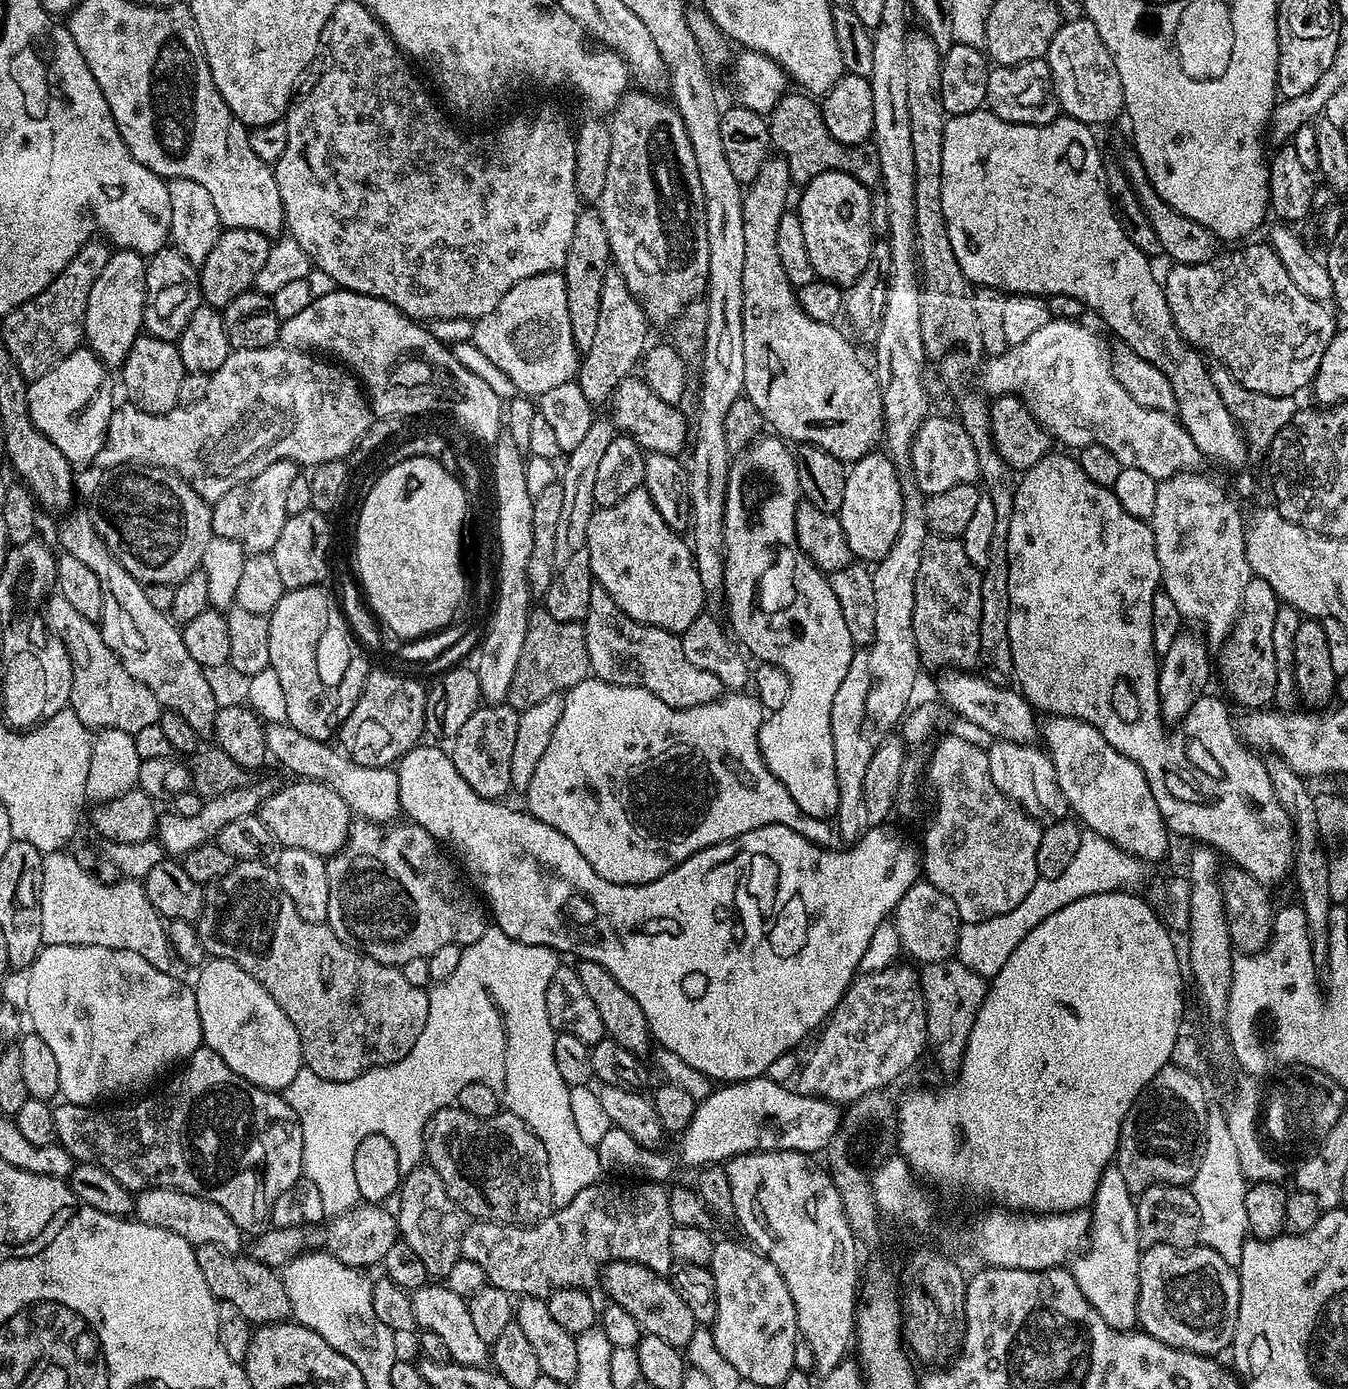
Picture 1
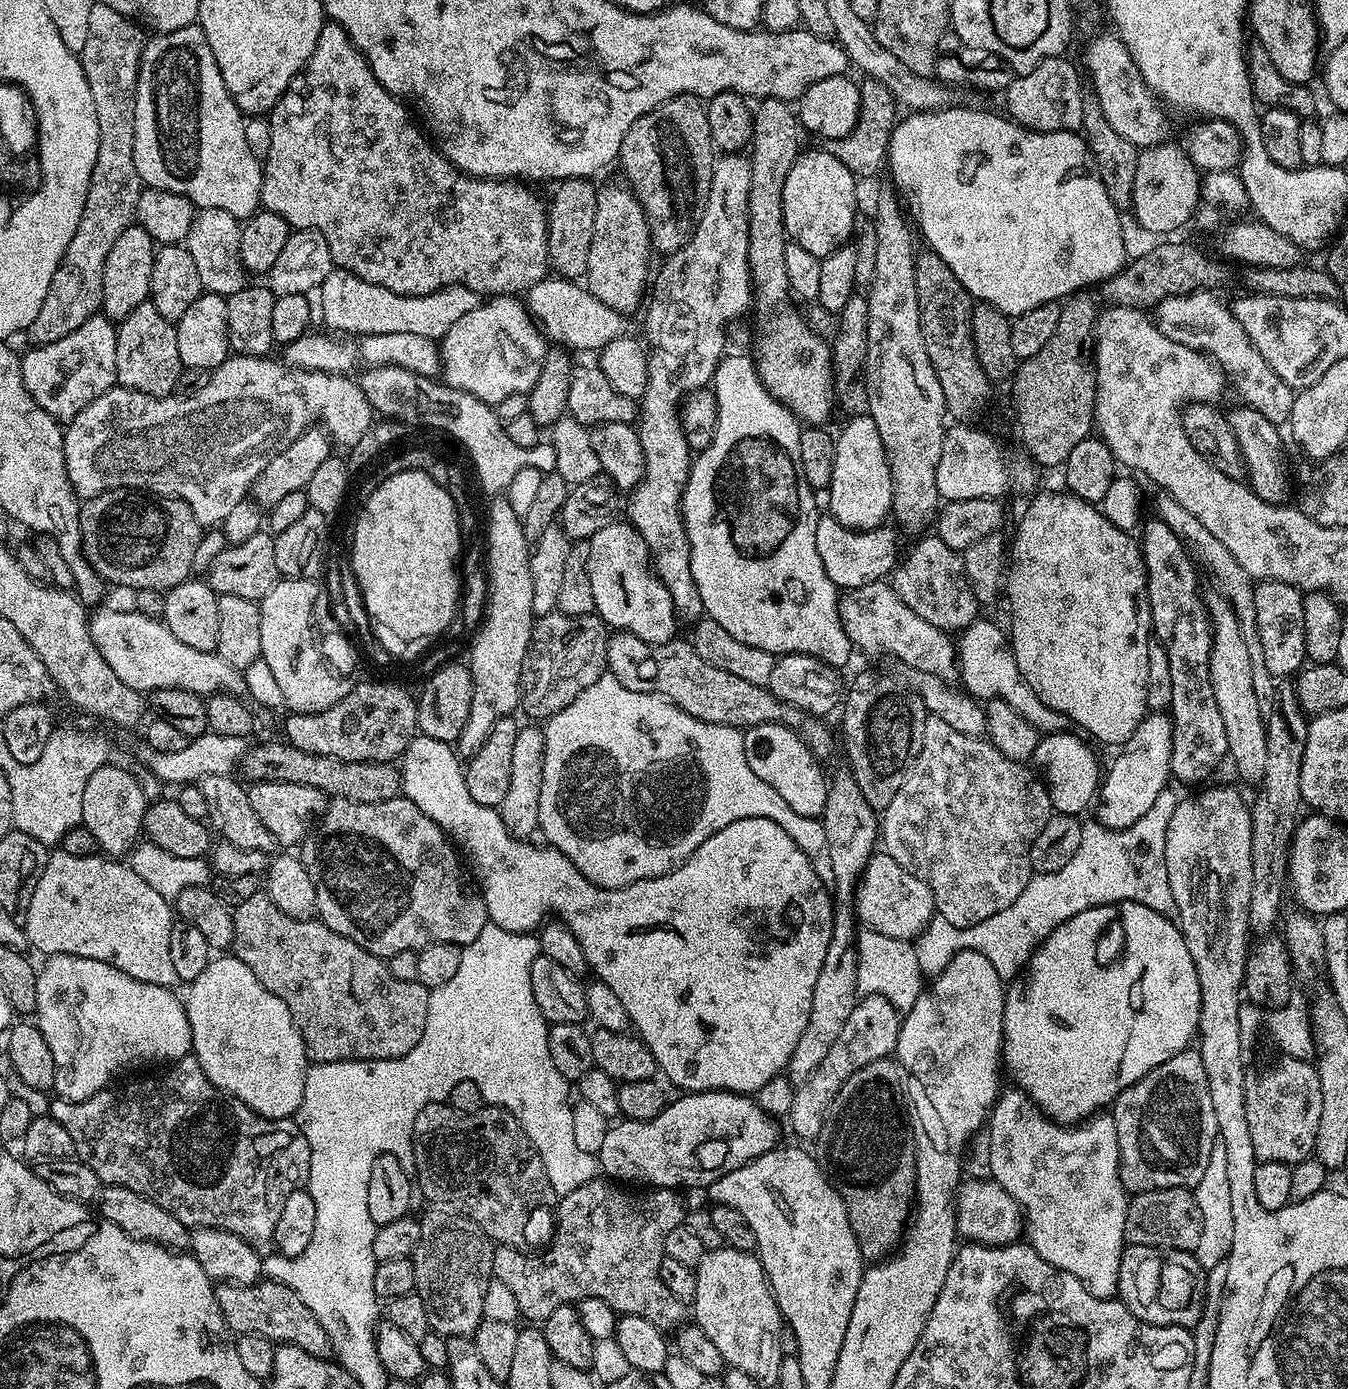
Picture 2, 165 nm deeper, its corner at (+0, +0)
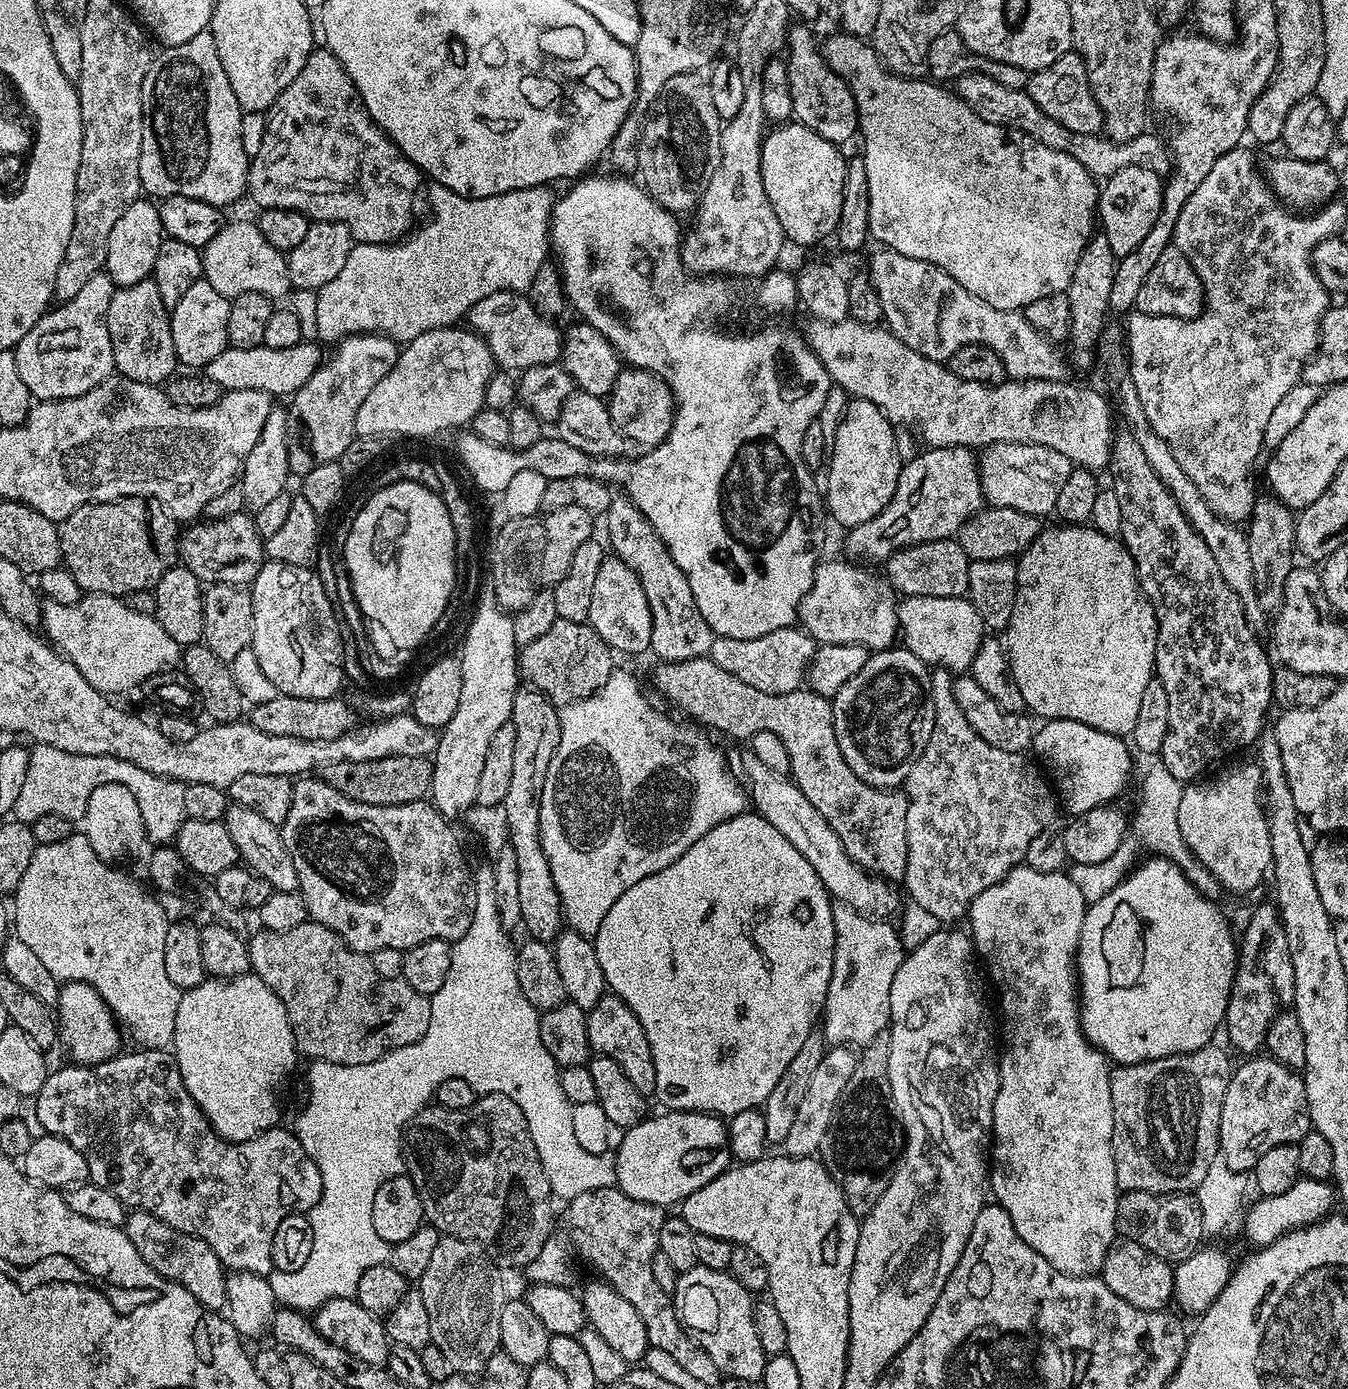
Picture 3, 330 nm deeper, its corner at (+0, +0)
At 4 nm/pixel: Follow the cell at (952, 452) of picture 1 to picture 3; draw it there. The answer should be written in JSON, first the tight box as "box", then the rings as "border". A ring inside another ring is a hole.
{"box":[979,442,1073,517],"border":[[[998,442],[987,445],[979,453],[980,489],[985,501],[993,508],[1009,508],[1031,516],[1047,517],[1058,502],[1058,493],[1070,476],[1073,465],[1066,454],[1050,450],[1050,446]]]}

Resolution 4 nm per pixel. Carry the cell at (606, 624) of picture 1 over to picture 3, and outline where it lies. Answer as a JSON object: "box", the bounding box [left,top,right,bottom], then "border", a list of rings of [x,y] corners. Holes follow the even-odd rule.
{"box":[652,656,908,882],"border":[[[695,656],[693,660],[679,660],[673,664],[660,662],[655,665],[656,673],[653,674],[652,680],[656,683],[656,688],[673,704],[676,708],[681,708],[686,715],[692,720],[697,720],[700,724],[705,724],[708,728],[713,728],[716,732],[721,732],[724,736],[737,736],[738,739],[747,741],[756,732],[769,732],[774,734],[774,738],[779,738],[782,746],[786,746],[786,750],[790,754],[790,766],[788,772],[790,779],[796,783],[798,790],[802,790],[802,794],[806,794],[806,798],[812,805],[818,809],[818,814],[822,814],[822,818],[826,818],[826,822],[830,826],[830,830],[834,830],[834,834],[838,834],[838,838],[842,842],[842,846],[846,850],[846,854],[850,854],[850,858],[858,866],[862,866],[867,872],[871,872],[874,876],[882,876],[889,882],[903,881],[904,871],[906,870],[906,810],[908,809],[908,798],[903,791],[893,790],[890,788],[875,788],[866,782],[862,782],[862,778],[858,778],[858,774],[854,774],[854,770],[850,770],[850,766],[846,766],[846,758],[842,758],[842,750],[838,746],[838,738],[834,734],[834,722],[832,721],[832,701],[829,697],[818,694],[809,690],[807,687],[801,686],[795,692],[790,694],[765,694],[762,690],[750,686],[747,682],[742,682],[742,678],[734,678],[734,674],[729,674],[726,670],[722,670],[722,666],[718,666],[718,662],[714,662],[708,656]]]}

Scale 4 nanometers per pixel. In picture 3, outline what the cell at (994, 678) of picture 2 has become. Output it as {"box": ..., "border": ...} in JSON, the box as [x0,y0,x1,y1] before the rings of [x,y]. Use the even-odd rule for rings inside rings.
{"box":[896,596,986,674],"border":[[[906,596],[899,601],[896,617],[903,647],[909,648],[918,659],[929,666],[948,669],[953,674],[964,674],[971,669],[972,660],[986,637],[986,629],[971,600],[958,598],[918,598]]]}

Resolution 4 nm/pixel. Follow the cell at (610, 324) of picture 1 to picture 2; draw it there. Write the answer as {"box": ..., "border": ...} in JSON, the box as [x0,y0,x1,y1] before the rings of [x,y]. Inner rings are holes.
{"box":[586,183,653,314],"border":[[[627,183],[600,184],[597,191],[597,210],[594,219],[594,234],[590,243],[589,266],[586,273],[586,287],[610,310],[618,310],[632,314],[636,307],[643,305],[646,293],[650,288],[650,272],[648,276],[648,252],[653,251],[652,235],[648,229],[648,219]]]}

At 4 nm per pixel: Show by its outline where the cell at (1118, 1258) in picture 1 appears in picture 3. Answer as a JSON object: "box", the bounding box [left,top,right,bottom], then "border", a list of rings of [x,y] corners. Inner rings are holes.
{"box":[966,866,1118,1276],"border":[[[1017,866],[1011,868],[1006,874],[1006,878],[1002,878],[1002,882],[998,882],[994,886],[990,886],[990,890],[982,890],[982,894],[978,894],[978,898],[974,898],[974,902],[968,907],[966,913],[967,927],[970,929],[970,939],[975,955],[988,967],[988,976],[992,979],[992,984],[996,987],[996,992],[1000,995],[1000,1012],[998,1008],[998,1016],[1004,1019],[1004,1028],[1002,1024],[1002,1051],[999,1053],[1000,1061],[1000,1085],[998,1086],[998,1094],[994,1098],[994,1114],[992,1115],[992,1139],[990,1141],[990,1192],[994,1195],[995,1203],[1004,1207],[1006,1214],[1010,1214],[1010,1222],[1014,1222],[1014,1230],[1018,1230],[1018,1234],[1022,1238],[1022,1242],[1026,1242],[1026,1246],[1033,1248],[1038,1254],[1042,1254],[1042,1258],[1046,1258],[1046,1262],[1050,1262],[1050,1266],[1054,1266],[1054,1270],[1062,1270],[1062,1274],[1070,1274],[1071,1276],[1095,1276],[1104,1267],[1104,1259],[1106,1254],[1111,1250],[1114,1241],[1117,1239],[1116,1230],[1116,1198],[1118,1189],[1116,1186],[1116,1171],[1114,1170],[1114,1154],[1112,1153],[1112,1135],[1114,1134],[1114,1110],[1112,1109],[1112,1099],[1110,1098],[1110,1061],[1100,1049],[1088,1043],[1084,1037],[1084,1028],[1080,1024],[1080,1005],[1078,1003],[1078,977],[1076,974],[1076,951],[1078,950],[1078,942],[1082,934],[1082,922],[1084,921],[1084,913],[1086,911],[1086,902],[1082,898],[1082,890],[1072,881],[1071,875],[1065,874],[1063,871],[1043,872],[1042,870],[1034,870],[1027,866]]]}

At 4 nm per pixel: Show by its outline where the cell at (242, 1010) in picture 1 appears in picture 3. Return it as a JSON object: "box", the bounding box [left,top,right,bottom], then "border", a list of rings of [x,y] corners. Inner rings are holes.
{"box":[171,974,298,1144],"border":[[[254,974],[229,980],[205,978],[198,986],[181,991],[171,1047],[180,1067],[187,1099],[203,1110],[217,1136],[231,1144],[241,1144],[281,1123],[280,1087],[287,1082],[298,1061],[298,1053],[286,1006],[282,1006],[278,994],[274,994],[262,978]]]}

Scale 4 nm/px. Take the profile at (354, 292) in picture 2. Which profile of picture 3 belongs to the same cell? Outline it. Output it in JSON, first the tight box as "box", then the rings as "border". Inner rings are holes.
{"box":[317,183,558,344],"border":[[[429,183],[426,188],[426,196],[428,192],[428,221],[425,222],[424,225],[417,227],[415,231],[411,234],[404,237],[402,240],[396,241],[395,244],[357,244],[353,243],[352,249],[350,250],[350,258],[346,258],[345,266],[342,266],[341,273],[334,279],[331,279],[330,282],[326,284],[326,286],[317,289],[317,325],[318,325],[318,338],[321,343],[326,344],[326,342],[330,342],[329,344],[339,343],[341,340],[348,336],[359,336],[362,332],[371,332],[378,336],[388,336],[392,340],[397,342],[407,342],[413,340],[414,338],[418,338],[418,334],[426,334],[426,330],[438,330],[439,328],[450,328],[456,325],[459,325],[461,321],[467,317],[468,311],[473,308],[478,302],[482,302],[482,298],[490,298],[490,294],[498,294],[499,292],[519,292],[521,294],[527,293],[531,286],[531,283],[534,282],[535,275],[538,274],[538,270],[540,267],[546,264],[546,258],[544,258],[544,251],[547,253],[550,248],[550,225],[552,222],[552,207],[556,205],[558,196],[557,193],[552,193],[553,189],[546,184],[539,184],[538,186],[534,186],[533,188],[523,188],[522,190],[510,190],[506,194],[498,194],[497,196],[487,196],[486,198],[474,198],[473,196],[463,196],[462,194],[454,194],[450,190],[446,190],[446,186],[442,186],[441,184]]]}

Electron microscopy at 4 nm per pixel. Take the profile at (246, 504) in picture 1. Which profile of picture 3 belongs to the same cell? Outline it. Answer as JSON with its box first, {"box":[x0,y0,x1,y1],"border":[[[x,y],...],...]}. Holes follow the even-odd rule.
{"box":[286,332,401,478],"border":[[[362,332],[359,336],[348,336],[341,340],[331,350],[332,357],[325,359],[310,374],[310,378],[297,392],[292,393],[290,403],[286,408],[288,414],[288,466],[297,477],[302,478],[314,466],[322,466],[331,460],[339,461],[340,455],[346,450],[356,436],[356,419],[358,406],[366,402],[370,390],[390,374],[392,367],[398,362],[401,345],[388,336],[378,336],[371,332]]]}

